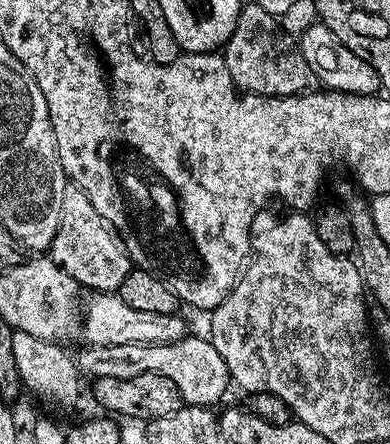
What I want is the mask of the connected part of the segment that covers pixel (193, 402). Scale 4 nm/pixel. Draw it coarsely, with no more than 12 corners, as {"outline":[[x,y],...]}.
{"outline":[[211,338],[85,346],[89,380],[170,377],[185,404],[211,408],[230,387]]}

